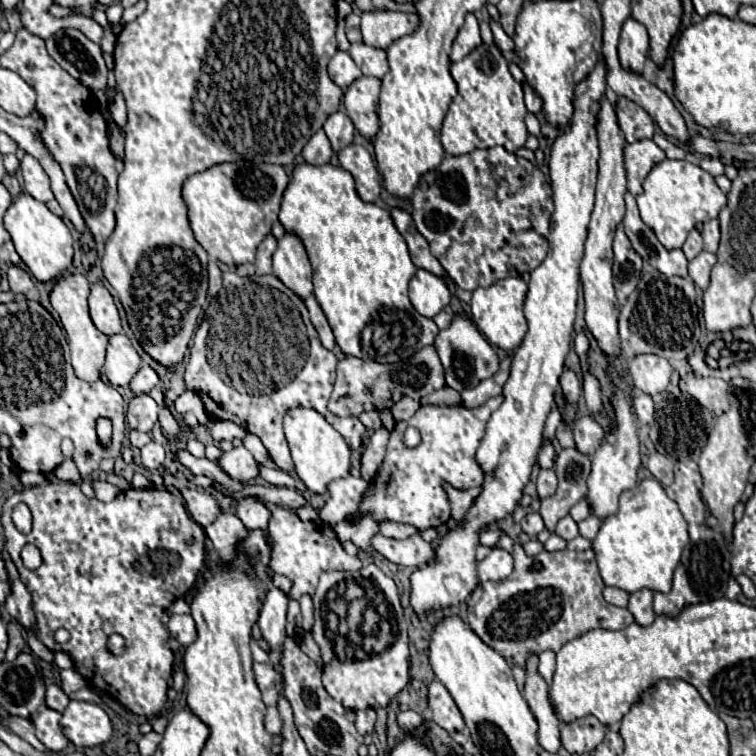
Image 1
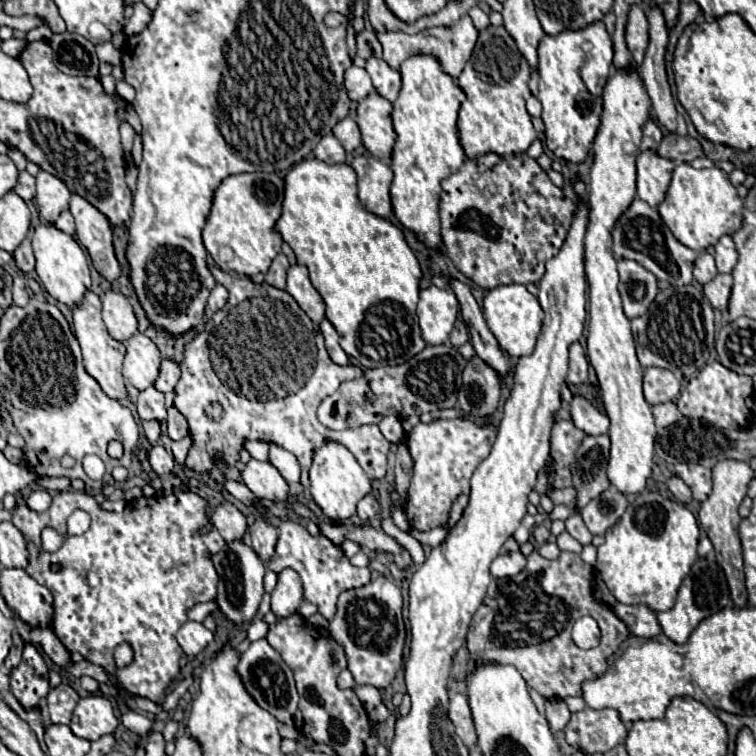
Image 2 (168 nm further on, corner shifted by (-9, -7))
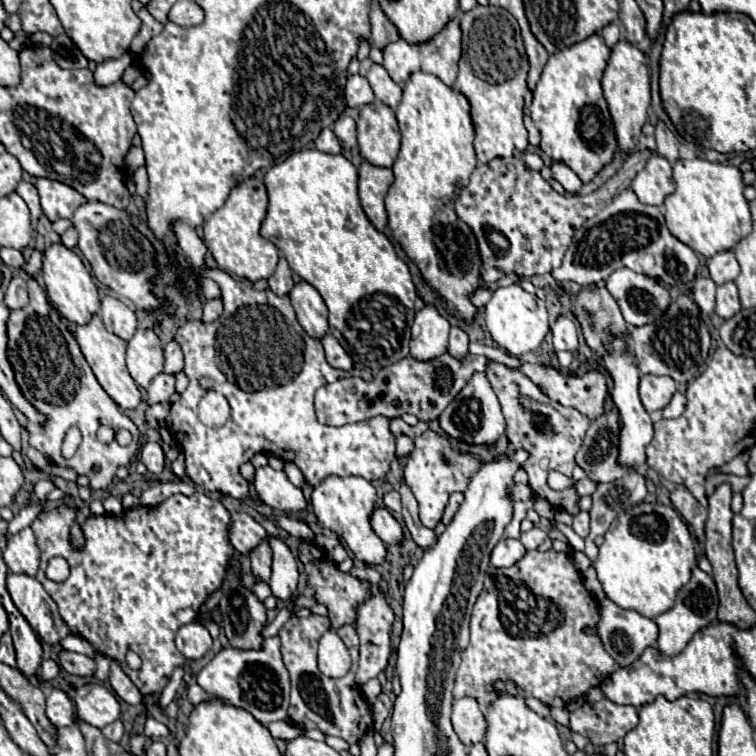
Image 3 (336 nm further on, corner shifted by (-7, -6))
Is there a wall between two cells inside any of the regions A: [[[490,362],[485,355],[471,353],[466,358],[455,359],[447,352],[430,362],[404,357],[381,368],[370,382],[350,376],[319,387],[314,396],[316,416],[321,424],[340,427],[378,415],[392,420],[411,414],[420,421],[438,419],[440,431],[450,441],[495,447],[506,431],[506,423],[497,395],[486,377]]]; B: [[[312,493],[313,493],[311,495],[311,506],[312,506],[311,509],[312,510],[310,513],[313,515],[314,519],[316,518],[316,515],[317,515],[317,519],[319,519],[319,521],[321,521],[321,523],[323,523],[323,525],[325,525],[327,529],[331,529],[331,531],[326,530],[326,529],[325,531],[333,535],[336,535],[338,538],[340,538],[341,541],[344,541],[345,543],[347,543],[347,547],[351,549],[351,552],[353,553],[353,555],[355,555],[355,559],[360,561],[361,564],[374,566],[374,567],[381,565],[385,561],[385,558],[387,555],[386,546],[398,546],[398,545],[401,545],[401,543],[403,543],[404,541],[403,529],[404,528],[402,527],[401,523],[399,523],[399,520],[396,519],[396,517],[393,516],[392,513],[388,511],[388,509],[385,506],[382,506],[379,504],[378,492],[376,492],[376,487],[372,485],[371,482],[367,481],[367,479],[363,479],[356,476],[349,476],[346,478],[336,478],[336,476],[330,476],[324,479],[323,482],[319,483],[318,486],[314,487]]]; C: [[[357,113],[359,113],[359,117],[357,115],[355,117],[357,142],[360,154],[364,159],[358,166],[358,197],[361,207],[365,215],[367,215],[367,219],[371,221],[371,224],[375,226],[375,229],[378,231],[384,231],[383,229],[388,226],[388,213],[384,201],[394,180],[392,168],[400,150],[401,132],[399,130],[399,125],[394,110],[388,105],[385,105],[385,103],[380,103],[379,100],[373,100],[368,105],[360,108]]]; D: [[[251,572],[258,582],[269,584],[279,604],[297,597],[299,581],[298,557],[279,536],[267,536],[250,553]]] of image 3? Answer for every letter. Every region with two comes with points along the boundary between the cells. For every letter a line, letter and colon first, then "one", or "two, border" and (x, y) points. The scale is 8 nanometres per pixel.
A: two, border (485, 373), (477, 371), (440, 412), (438, 418)
B: two, border (379, 504), (372, 510), (370, 524), (374, 532), (386, 545)
C: two, border (364, 160), (366, 159), (376, 166), (391, 168)
D: two, border (267, 540), (266, 543), (271, 551), (271, 574), (268, 582)

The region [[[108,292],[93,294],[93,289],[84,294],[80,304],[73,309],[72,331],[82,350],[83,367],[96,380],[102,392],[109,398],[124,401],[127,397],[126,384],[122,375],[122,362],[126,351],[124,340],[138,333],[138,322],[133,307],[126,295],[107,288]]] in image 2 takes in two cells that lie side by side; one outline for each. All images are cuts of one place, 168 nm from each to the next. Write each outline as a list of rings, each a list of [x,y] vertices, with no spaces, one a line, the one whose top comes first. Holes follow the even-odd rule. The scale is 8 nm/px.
[[[110,287],[107,291],[101,294],[103,323],[114,340],[124,343],[138,333],[138,322],[126,295]]]
[[[93,289],[84,294],[80,304],[73,309],[72,331],[82,350],[83,367],[89,376],[96,380],[102,392],[109,398],[124,401],[127,397],[126,384],[122,375],[122,362],[126,351],[124,343],[109,335],[102,319],[101,294],[93,294]]]

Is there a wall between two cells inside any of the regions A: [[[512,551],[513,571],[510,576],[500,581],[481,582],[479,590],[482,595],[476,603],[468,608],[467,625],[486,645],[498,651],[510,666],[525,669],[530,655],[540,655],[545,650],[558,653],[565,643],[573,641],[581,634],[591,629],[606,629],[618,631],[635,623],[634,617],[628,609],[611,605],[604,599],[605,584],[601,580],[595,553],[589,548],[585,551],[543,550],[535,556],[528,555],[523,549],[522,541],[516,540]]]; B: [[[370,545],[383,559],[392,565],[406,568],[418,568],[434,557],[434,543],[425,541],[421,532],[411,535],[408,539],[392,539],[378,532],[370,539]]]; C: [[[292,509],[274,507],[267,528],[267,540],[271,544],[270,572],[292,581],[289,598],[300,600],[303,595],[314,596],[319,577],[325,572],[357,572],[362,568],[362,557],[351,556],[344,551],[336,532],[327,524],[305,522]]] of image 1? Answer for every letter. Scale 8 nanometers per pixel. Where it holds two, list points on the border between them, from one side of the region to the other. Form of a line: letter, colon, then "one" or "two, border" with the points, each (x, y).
A: one
B: one
C: one

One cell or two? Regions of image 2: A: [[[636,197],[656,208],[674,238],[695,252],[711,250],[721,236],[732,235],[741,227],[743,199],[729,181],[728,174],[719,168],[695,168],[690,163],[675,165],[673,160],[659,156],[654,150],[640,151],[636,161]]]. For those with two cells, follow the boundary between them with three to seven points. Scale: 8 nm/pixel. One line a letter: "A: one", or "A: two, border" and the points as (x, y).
A: two, border (676, 165), (672, 169), (665, 195), (656, 207)

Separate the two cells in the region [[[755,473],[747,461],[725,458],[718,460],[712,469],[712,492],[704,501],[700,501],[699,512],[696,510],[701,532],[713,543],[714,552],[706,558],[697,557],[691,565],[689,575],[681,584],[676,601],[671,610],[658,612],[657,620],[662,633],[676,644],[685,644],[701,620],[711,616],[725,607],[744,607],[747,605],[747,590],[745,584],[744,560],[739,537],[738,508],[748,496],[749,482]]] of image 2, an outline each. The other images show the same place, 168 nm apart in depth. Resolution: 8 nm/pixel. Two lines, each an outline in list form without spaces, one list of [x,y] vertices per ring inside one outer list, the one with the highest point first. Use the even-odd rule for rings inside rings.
[[[725,458],[718,460],[712,469],[712,492],[704,501],[700,501],[699,512],[696,510],[698,523],[701,532],[713,543],[714,555],[719,566],[725,571],[725,577],[729,586],[732,603],[734,607],[747,605],[747,590],[745,584],[744,560],[741,541],[739,537],[739,516],[738,508],[748,496],[749,482],[753,480],[755,473],[747,461]]]
[[[711,553],[706,558],[697,557],[697,561],[691,565],[689,575],[685,577],[678,590],[673,608],[658,612],[657,620],[665,636],[671,638],[676,644],[685,644],[701,620],[730,606],[733,606],[733,603],[725,571],[717,563],[716,555]]]

